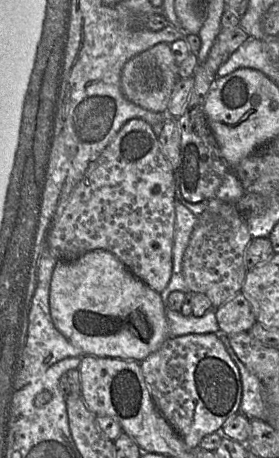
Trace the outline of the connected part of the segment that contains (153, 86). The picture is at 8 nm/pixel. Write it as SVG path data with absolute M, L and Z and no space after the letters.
M159 43L125 64L121 74L121 90L138 106L149 111L165 113L178 80L178 64L170 45Z

